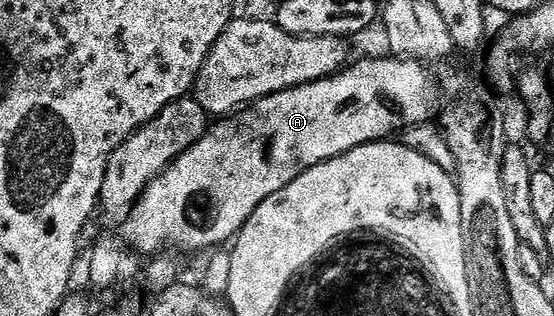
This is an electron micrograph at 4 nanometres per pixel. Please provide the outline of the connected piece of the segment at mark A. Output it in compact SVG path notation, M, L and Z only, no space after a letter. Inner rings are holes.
M385 58L362 59L327 79L272 93L235 111L233 115L211 122L204 137L200 137L196 145L188 148L165 173L158 175L146 187L123 224L123 238L128 243L130 241L140 254L149 257L161 256L165 247L175 247L178 251L221 248L237 236L248 217L252 217L252 213L256 213L259 205L268 201L272 193L280 193L280 189L292 185L292 181L308 169L363 147L365 143L389 140L393 131L401 133L408 127L431 122L440 107L440 87L436 79L417 59ZM202 194L210 198L214 208L210 211L206 227L197 227L190 220L190 206L194 198Z

